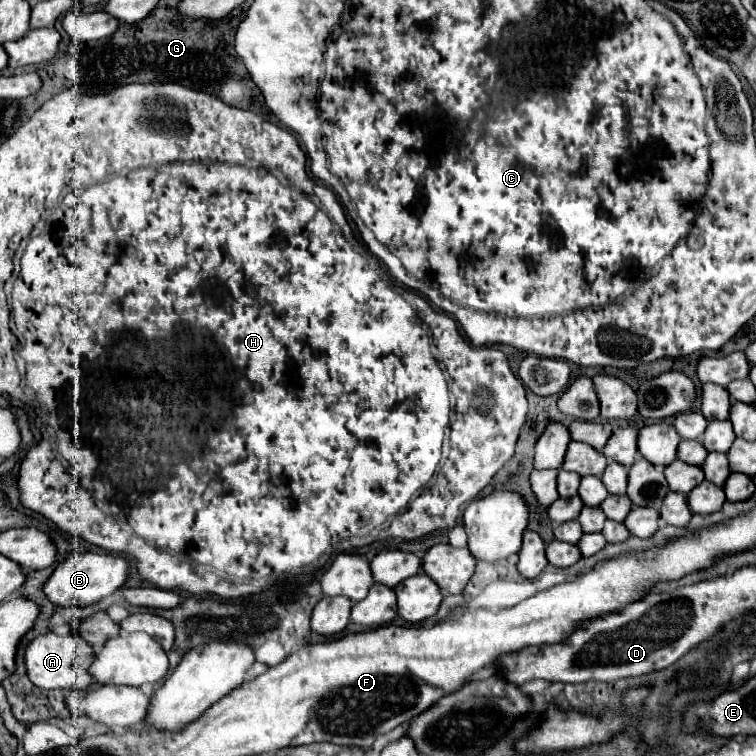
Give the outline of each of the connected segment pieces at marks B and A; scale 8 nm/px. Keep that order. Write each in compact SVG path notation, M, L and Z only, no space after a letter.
M71 551L66 555L64 562L59 563L50 574L50 578L44 582L42 592L54 606L84 608L122 588L126 576L128 576L128 560L124 560L122 556Z
M46 632L26 644L24 662L30 682L42 690L54 690L52 686L82 686L80 690L84 690L92 682L88 676L88 666L94 662L94 648L80 636L58 636L54 632Z

